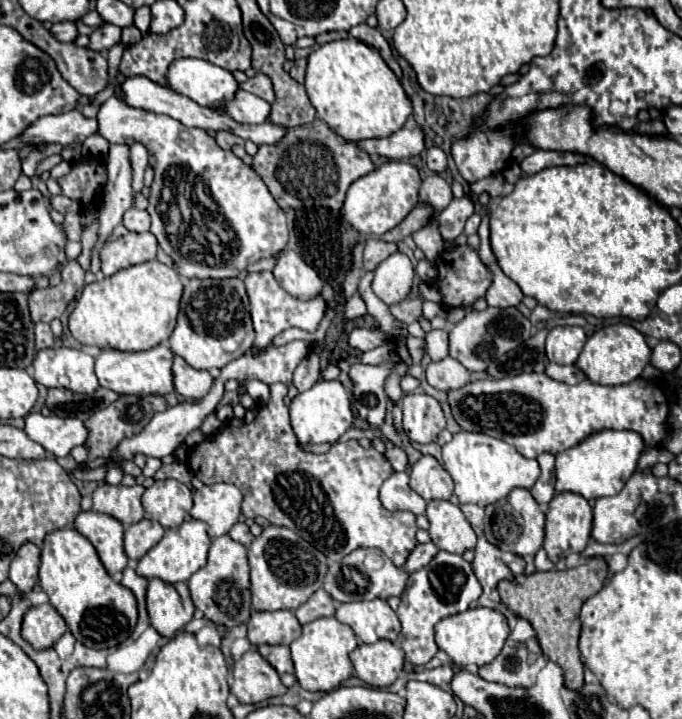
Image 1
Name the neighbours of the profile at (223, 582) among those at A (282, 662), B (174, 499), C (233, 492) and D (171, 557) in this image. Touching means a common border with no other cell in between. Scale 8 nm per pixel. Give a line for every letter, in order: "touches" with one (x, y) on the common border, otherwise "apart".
A: apart
B: apart
C: touches (219, 536)
D: touches (204, 564)

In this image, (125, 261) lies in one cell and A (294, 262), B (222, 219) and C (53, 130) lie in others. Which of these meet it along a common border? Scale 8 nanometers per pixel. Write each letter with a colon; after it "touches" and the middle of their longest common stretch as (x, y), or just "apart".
A: apart
B: touches (155, 237)
C: apart

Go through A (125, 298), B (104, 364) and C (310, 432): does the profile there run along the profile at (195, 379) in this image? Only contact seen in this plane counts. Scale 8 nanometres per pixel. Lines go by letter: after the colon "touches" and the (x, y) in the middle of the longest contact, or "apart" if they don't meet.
A: apart
B: touches (171, 372)
C: apart

